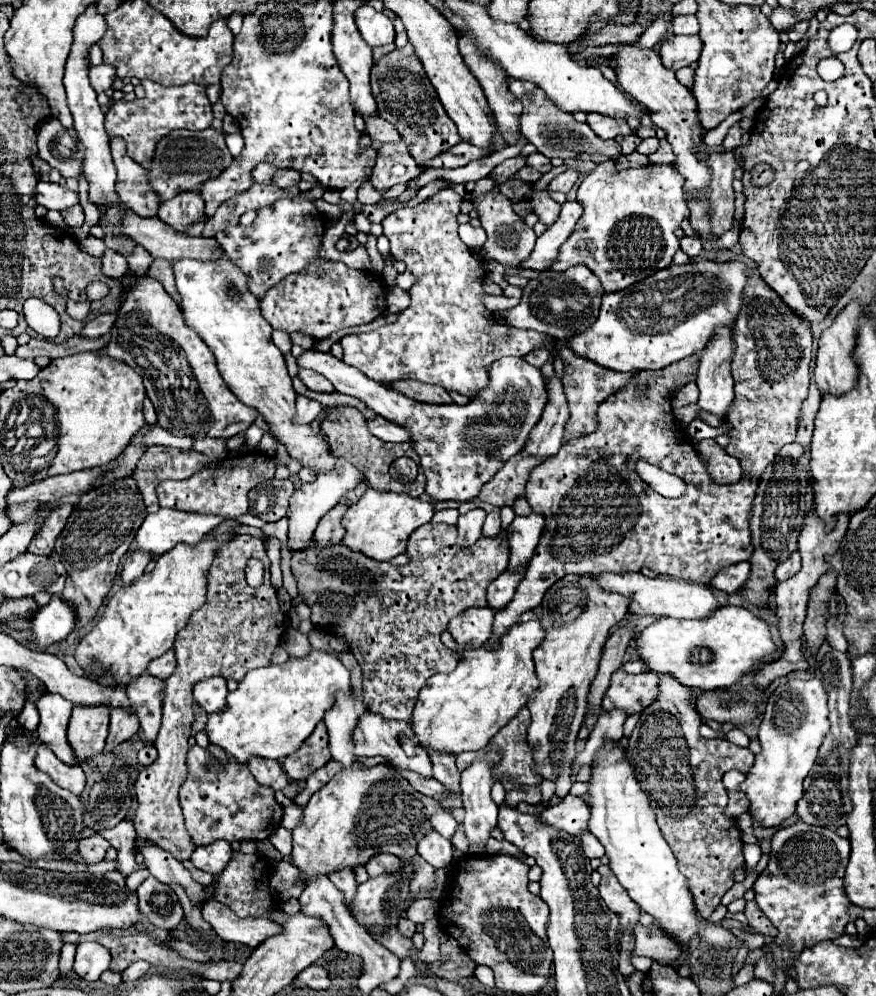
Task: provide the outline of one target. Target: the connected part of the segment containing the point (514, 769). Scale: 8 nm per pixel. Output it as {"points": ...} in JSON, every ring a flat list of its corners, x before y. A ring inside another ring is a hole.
{"points":[[524,707,518,717,514,717,508,725,504,725,498,735,490,741,490,745,476,753,460,753,456,757,458,769,466,769,474,757,488,753,490,749,498,749,502,755,502,761,494,769,496,777,512,775,516,781,524,785,540,785,542,777,534,771,534,759,532,759,532,747,526,743,526,729,530,725,530,713,528,707]]}

